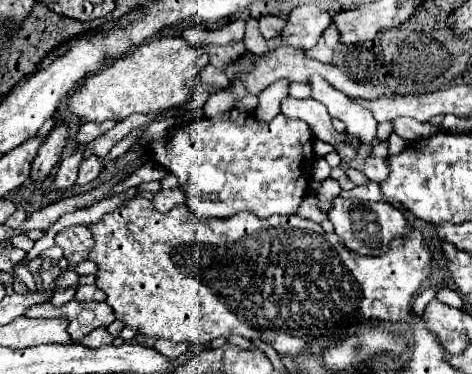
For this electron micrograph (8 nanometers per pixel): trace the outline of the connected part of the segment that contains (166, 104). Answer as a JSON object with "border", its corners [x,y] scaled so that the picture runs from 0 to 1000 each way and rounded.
{"border":[[[381,99],[322,104],[301,115],[284,136],[275,131],[263,152],[233,163],[220,190],[186,201],[144,265],[144,297],[174,318],[216,329],[225,318],[254,324],[280,302],[322,302],[377,286],[398,265],[390,222],[419,201],[415,158],[415,131],[390,115]]]}

